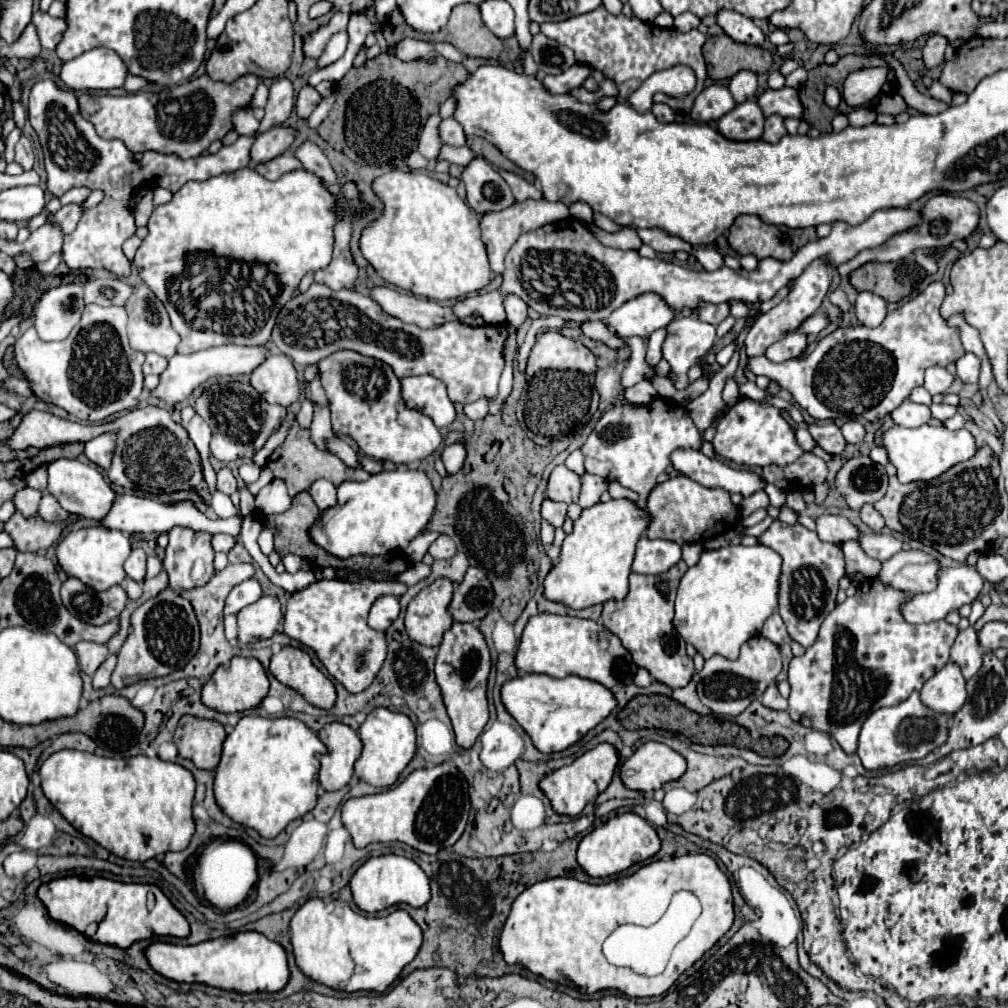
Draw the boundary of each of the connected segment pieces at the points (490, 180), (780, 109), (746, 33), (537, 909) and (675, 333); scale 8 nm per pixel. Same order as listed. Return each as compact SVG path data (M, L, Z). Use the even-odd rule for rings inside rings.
M480 156L474 158L468 166L464 166L460 180L466 186L468 204L480 214L504 210L514 204L514 196L506 180L488 160Z
M780 88L780 90L764 90L758 96L758 104L764 112L764 116L772 116L772 114L780 114L782 118L794 116L794 118L802 118L802 104L798 100L798 92L794 88Z
M720 10L716 14L718 24L724 28L724 32L736 40L736 42L746 42L752 46L760 46L764 42L764 32L746 16L734 10Z
M686 854L670 860L656 860L642 866L632 876L610 880L606 884L588 884L576 878L550 878L526 888L512 904L504 930L500 934L500 950L504 962L522 966L532 974L558 984L574 984L586 994L600 990L618 990L626 996L662 996L680 974L702 958L732 926L732 888L726 874L708 854ZM678 890L696 894L702 902L702 914L692 926L686 940L674 948L666 970L658 976L640 976L628 968L610 966L602 954L602 942L620 924L650 926L666 912L670 898Z
M678 316L668 324L668 336L662 344L662 354L678 376L674 384L676 388L688 386L688 378L686 378L688 368L694 366L698 358L712 348L714 336L716 336L716 326L706 324L696 316L688 316L688 318Z

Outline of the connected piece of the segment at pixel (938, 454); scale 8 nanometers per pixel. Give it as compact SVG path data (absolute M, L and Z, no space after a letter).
M922 424L918 428L892 426L888 432L884 432L884 446L888 450L890 462L898 470L898 480L904 484L916 482L916 480L938 478L942 472L950 470L954 464L962 460L970 460L978 450L974 444L974 436L966 428L952 432L944 426L934 428L928 424Z

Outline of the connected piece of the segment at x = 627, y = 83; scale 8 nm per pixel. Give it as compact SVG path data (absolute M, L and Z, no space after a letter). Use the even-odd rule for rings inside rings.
M604 6L596 8L594 12L582 14L582 16L574 16L562 22L554 22L554 24L542 24L540 30L556 40L558 44L564 44L568 48L574 50L576 54L576 62L578 64L588 64L592 68L598 68L604 72L606 78L614 80L618 86L618 98L620 100L628 100L632 92L636 92L640 88L640 84L654 72L672 68L676 64L686 64L694 70L696 74L696 88L684 96L684 98L672 98L668 94L664 94L664 104L668 104L670 108L680 112L690 112L694 98L702 92L704 84L706 84L706 62L702 56L702 46L706 36L700 34L698 30L690 30L688 34L676 32L672 30L664 30L664 28L654 28L654 24L646 24L638 18L626 18L626 16L612 16Z

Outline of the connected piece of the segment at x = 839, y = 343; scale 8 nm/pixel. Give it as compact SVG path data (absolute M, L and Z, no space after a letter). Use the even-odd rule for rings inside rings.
M932 282L916 298L888 312L876 328L864 324L842 326L822 338L806 358L774 364L766 356L754 356L748 358L748 370L778 382L816 420L882 420L898 408L914 388L924 384L926 368L948 366L966 354L960 330L948 326L940 314L944 298L944 284Z

